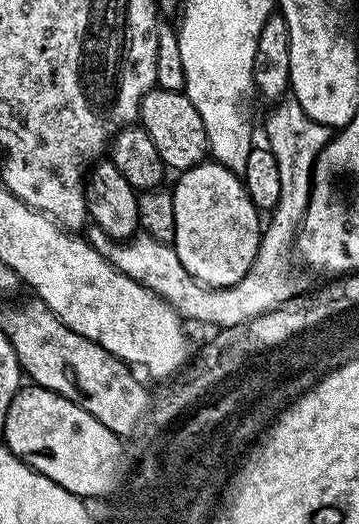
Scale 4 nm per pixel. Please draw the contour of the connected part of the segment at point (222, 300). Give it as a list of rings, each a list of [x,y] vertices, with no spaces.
[[[287,93],[273,104],[270,116],[266,119],[265,146],[275,155],[277,168],[280,171],[280,199],[270,216],[270,224],[265,224],[261,232],[261,243],[258,256],[248,269],[248,273],[238,284],[228,288],[206,287],[191,277],[180,263],[180,258],[173,246],[161,243],[145,233],[119,241],[108,237],[100,228],[89,228],[88,241],[94,248],[115,267],[132,277],[149,291],[155,291],[159,297],[172,305],[176,314],[183,320],[194,323],[211,323],[214,329],[248,322],[250,318],[274,310],[286,299],[296,294],[294,279],[286,272],[286,250],[291,250],[292,240],[302,222],[302,214],[310,200],[310,181],[314,173],[316,157],[324,145],[332,138],[331,128],[320,125],[300,109],[293,93]]]

